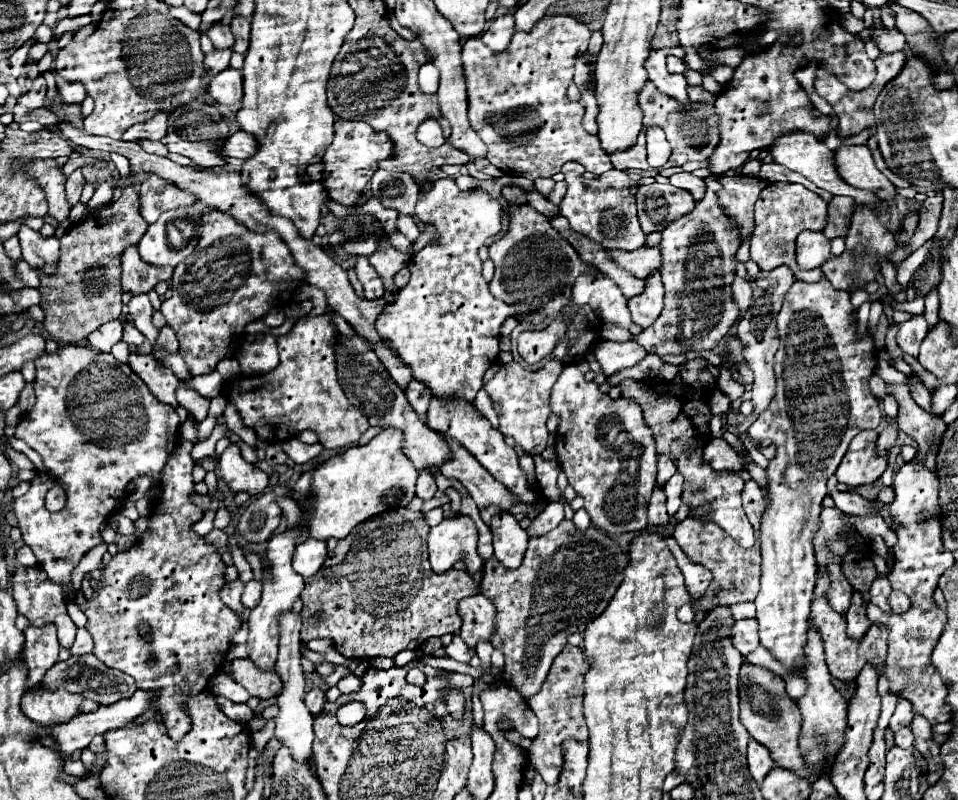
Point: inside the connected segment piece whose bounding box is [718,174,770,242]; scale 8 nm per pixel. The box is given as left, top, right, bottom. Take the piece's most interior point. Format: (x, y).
(738, 193)

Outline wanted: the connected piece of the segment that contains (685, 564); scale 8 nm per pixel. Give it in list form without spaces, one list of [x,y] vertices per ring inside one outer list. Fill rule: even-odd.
[[[670,536],[666,538],[666,544],[668,548],[672,550],[676,562],[678,562],[678,568],[682,570],[684,578],[686,578],[686,586],[688,586],[688,592],[692,594],[692,604],[696,606],[696,602],[704,596],[710,580],[712,580],[712,574],[708,574],[708,570],[704,566],[698,566],[698,564],[692,564],[690,558],[680,550],[680,546],[676,546],[676,540]]]

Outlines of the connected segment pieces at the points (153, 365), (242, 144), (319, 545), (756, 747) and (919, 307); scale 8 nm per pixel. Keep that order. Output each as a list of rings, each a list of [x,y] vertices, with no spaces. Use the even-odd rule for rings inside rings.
[[[130,354],[130,364],[128,364],[134,374],[138,374],[144,384],[150,388],[152,396],[162,402],[170,404],[172,408],[178,408],[178,400],[174,396],[178,384],[182,384],[168,368],[164,368],[152,354],[142,356],[142,354]]]
[[[244,130],[232,134],[226,142],[224,142],[224,156],[230,158],[250,158],[256,152],[256,138],[252,138],[252,134],[244,134]]]
[[[308,538],[308,542],[296,546],[296,554],[292,556],[292,566],[300,576],[308,578],[322,568],[324,560],[326,560],[326,542]]]
[[[750,740],[748,742],[748,768],[750,768],[752,778],[760,784],[766,778],[768,770],[772,770],[772,766],[774,762],[770,758],[770,752],[756,740]]]
[[[916,292],[916,298],[912,302],[902,302],[902,304],[894,302],[894,310],[906,310],[910,314],[922,314],[924,312],[924,296],[920,296]]]

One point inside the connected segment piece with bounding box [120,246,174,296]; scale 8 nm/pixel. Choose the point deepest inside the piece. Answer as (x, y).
(137, 277)

